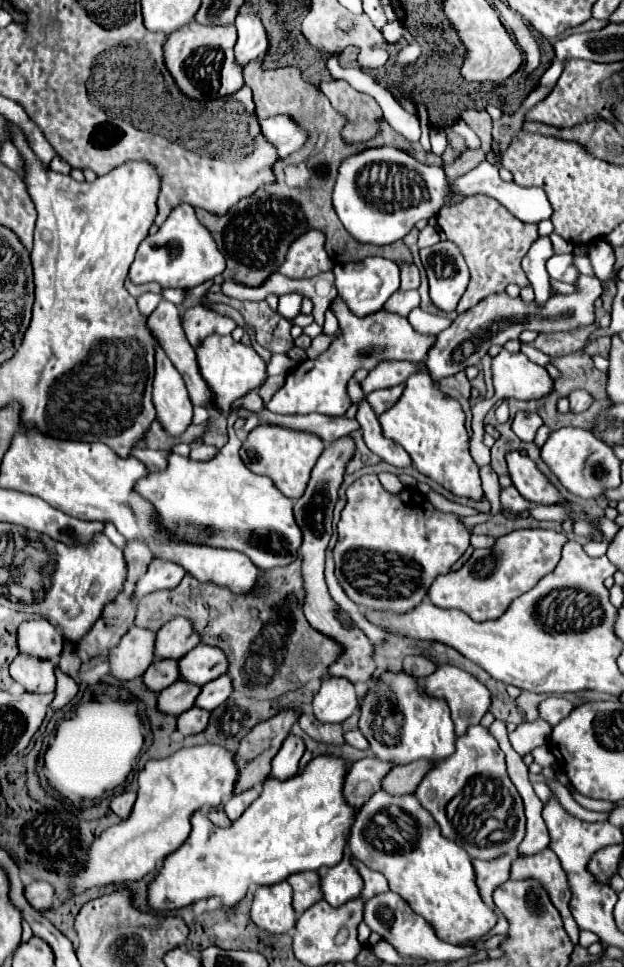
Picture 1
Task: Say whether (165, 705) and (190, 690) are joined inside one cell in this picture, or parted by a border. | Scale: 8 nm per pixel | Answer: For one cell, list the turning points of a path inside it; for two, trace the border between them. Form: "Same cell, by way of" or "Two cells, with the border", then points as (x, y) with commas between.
Same cell, by way of (179, 701)

